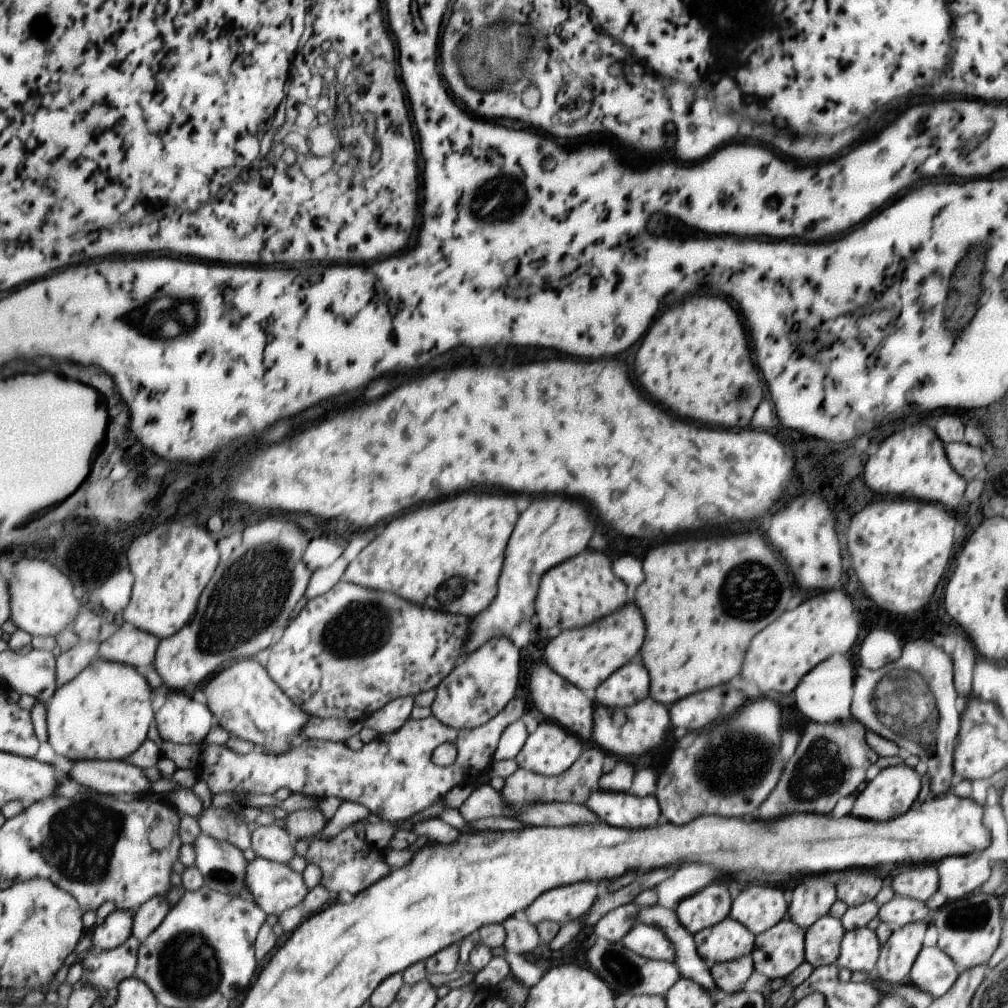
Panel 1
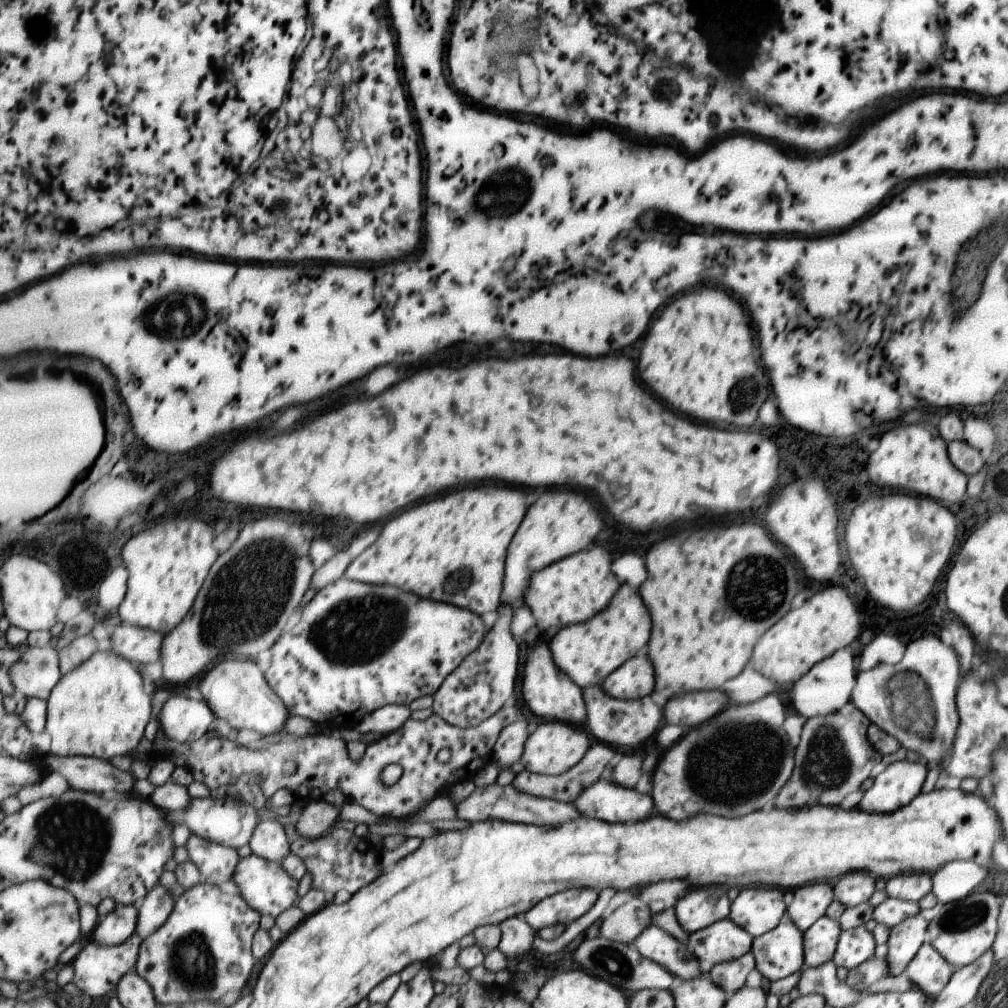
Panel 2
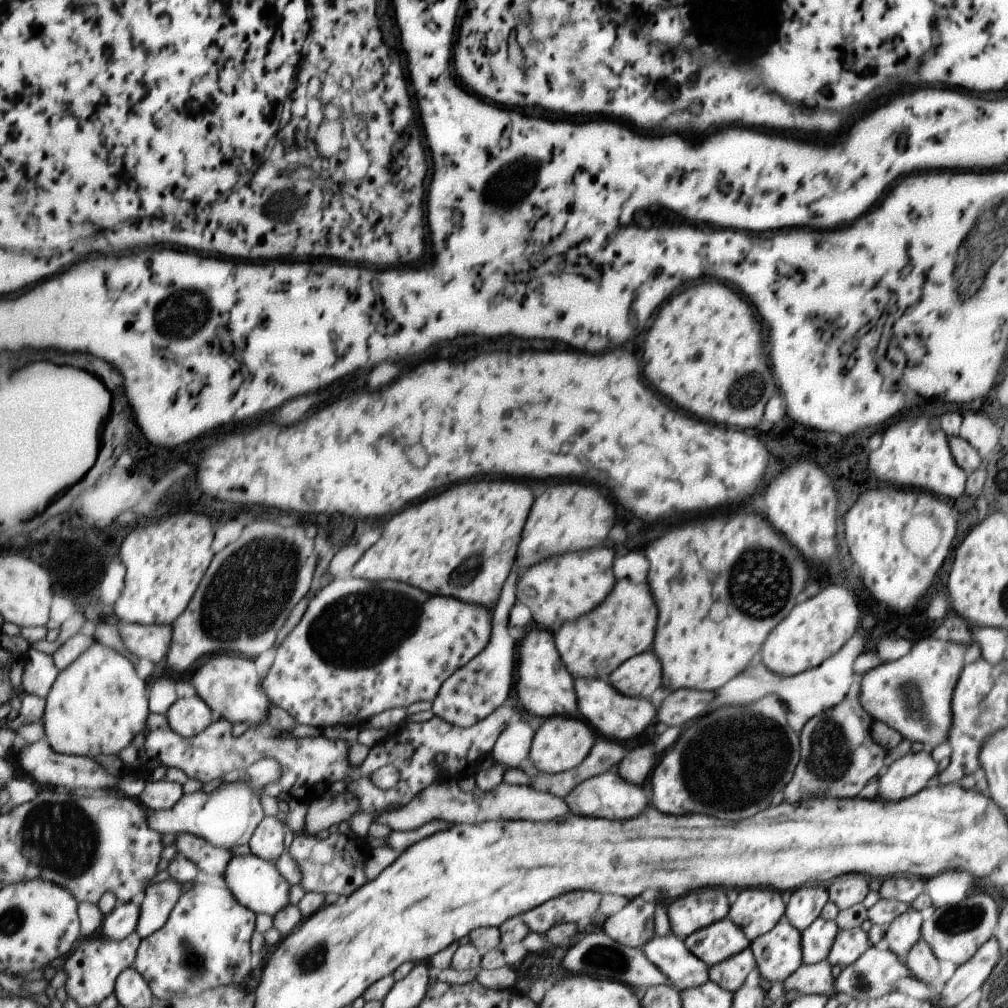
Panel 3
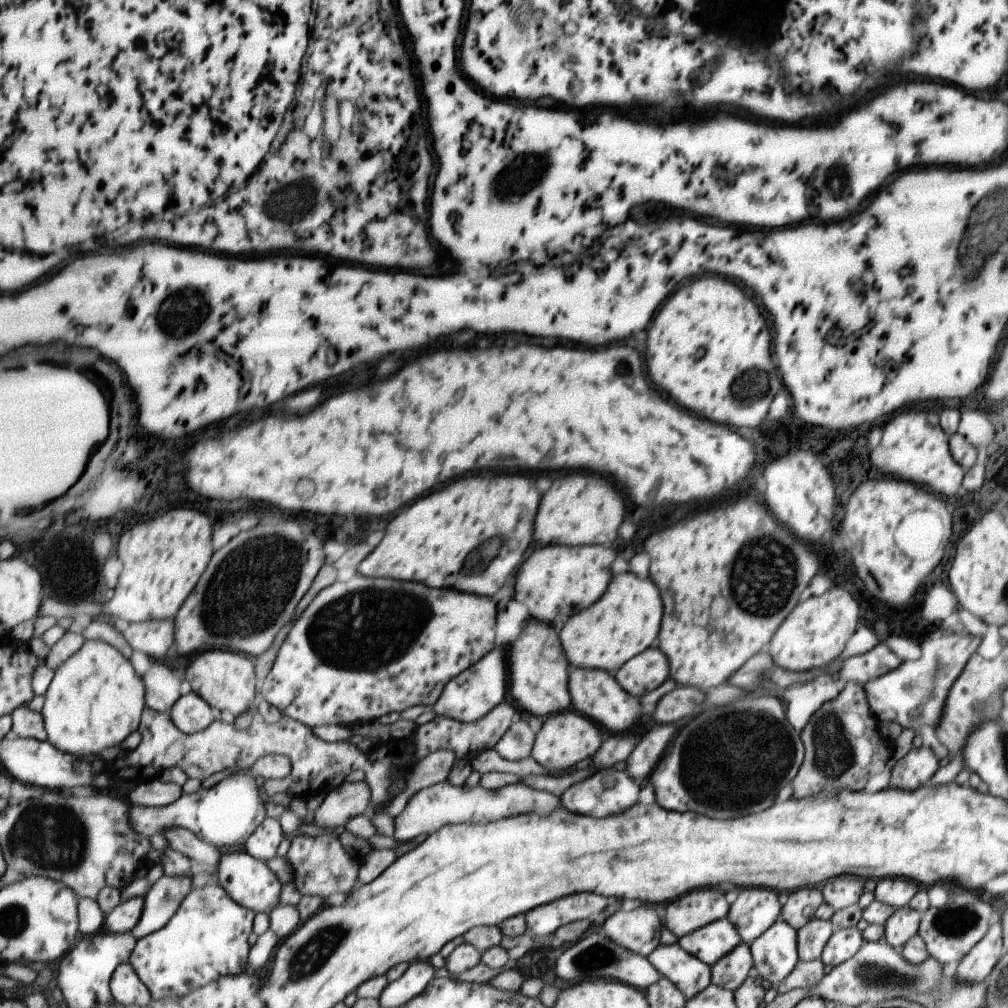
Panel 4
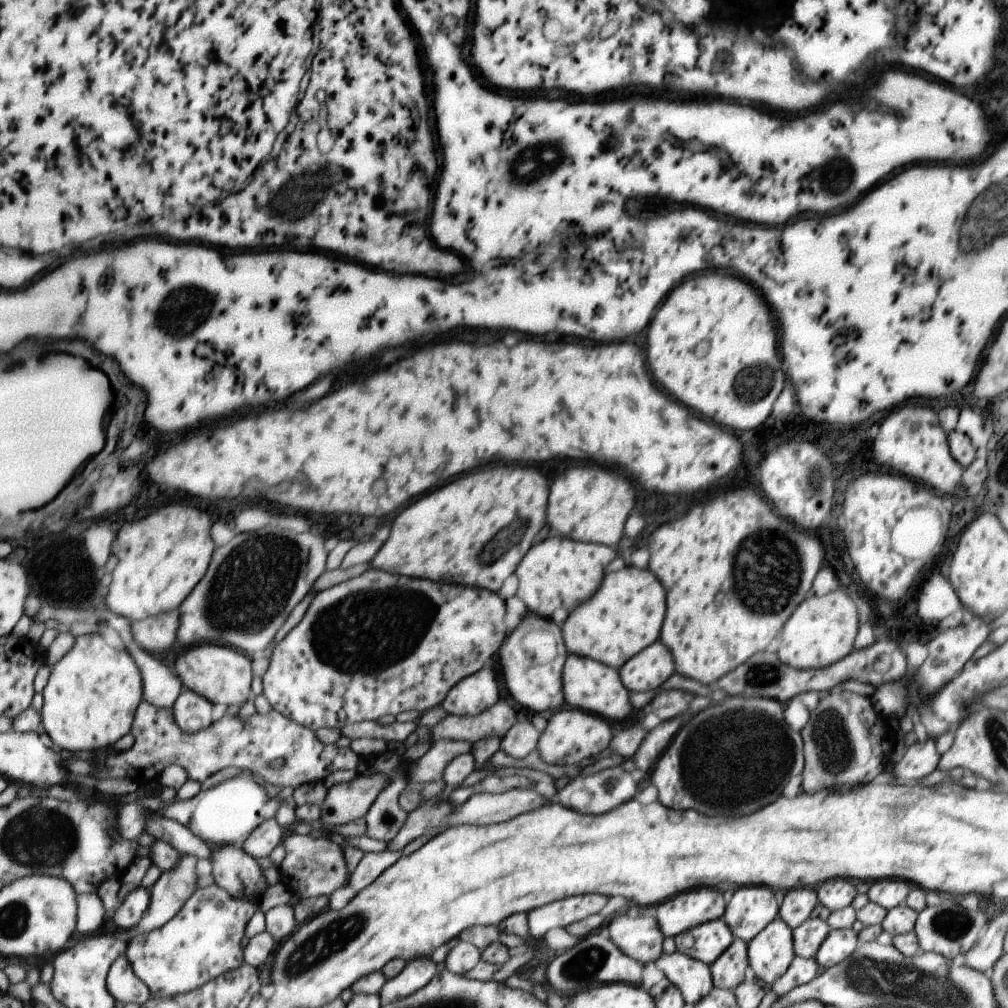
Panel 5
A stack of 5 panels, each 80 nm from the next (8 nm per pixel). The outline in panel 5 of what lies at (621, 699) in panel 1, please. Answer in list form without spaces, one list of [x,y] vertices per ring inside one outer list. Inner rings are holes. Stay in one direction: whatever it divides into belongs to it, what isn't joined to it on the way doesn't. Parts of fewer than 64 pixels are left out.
[[[655,642],[631,657],[618,674],[627,691],[647,692],[662,685],[673,673],[673,655],[665,646]]]

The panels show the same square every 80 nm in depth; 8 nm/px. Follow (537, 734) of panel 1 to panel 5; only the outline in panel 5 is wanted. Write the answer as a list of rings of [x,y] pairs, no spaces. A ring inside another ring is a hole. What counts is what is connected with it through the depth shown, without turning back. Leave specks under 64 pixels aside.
[[[558,709],[547,721],[543,732],[539,735],[537,750],[539,757],[548,765],[571,765],[581,762],[583,759],[604,755],[611,742],[611,728],[600,716],[574,709]]]

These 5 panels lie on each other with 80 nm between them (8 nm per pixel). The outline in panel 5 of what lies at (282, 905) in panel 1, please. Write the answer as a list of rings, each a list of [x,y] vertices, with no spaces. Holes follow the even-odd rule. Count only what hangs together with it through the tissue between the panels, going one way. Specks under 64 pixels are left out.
[[[223,846],[213,851],[212,876],[218,886],[245,902],[259,905],[269,890],[267,878],[259,862],[244,849]]]

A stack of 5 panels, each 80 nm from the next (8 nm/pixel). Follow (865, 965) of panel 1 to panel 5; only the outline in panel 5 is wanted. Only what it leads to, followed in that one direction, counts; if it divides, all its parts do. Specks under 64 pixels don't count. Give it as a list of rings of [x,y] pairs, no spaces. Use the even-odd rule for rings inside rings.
[[[852,928],[830,930],[815,952],[814,960],[821,968],[830,968],[846,961],[858,948],[858,934]]]

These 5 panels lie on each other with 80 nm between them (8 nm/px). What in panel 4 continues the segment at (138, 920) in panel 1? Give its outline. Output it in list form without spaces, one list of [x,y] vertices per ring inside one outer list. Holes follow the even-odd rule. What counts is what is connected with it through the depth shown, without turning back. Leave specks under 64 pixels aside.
[[[164,874],[145,896],[143,915],[132,934],[139,940],[162,930],[192,891],[193,882],[189,876]]]

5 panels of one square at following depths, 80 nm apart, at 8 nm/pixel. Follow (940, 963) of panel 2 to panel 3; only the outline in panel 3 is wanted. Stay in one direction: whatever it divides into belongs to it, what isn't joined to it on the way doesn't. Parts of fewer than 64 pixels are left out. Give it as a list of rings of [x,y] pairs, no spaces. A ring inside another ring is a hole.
[[[921,938],[906,952],[904,961],[913,978],[925,984],[933,980],[939,972],[938,960]]]

